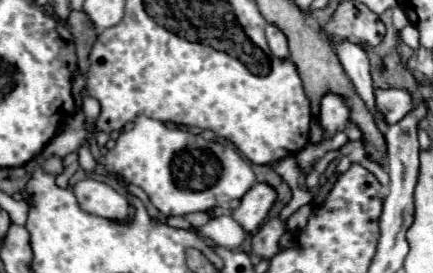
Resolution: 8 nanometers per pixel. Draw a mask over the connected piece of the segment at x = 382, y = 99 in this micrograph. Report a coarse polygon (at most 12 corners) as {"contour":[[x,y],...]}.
{"contour":[[374,89],[376,109],[394,125],[412,111],[402,89]]}

